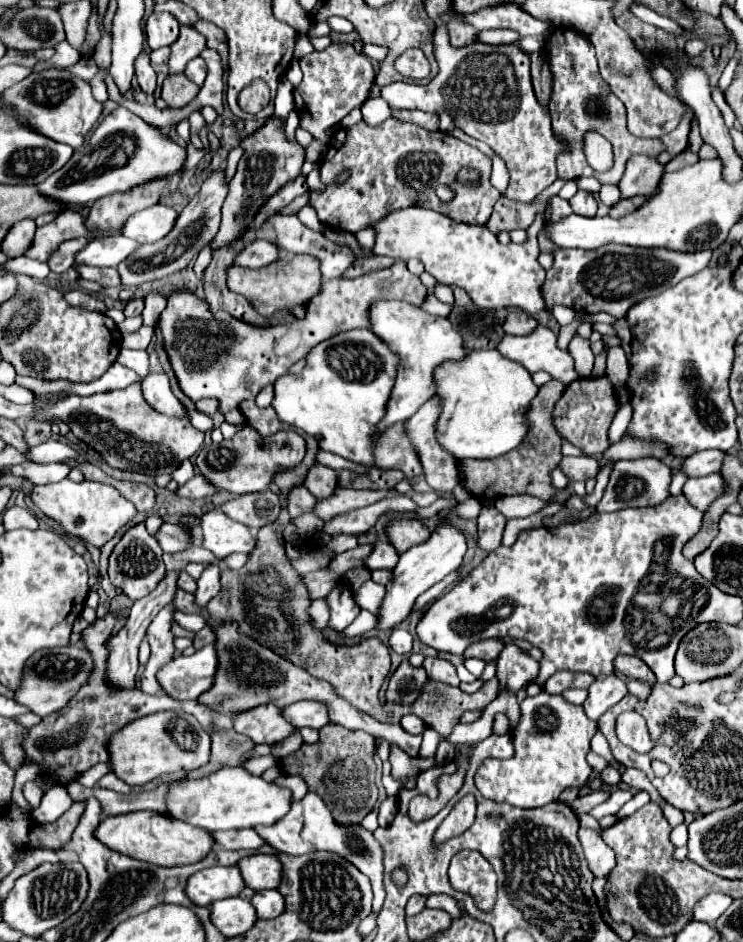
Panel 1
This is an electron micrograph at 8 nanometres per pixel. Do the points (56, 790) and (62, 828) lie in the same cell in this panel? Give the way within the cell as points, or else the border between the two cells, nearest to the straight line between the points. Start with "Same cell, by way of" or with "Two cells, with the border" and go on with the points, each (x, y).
Two cells, with the border (34, 824), (47, 824), (56, 821), (76, 802)

